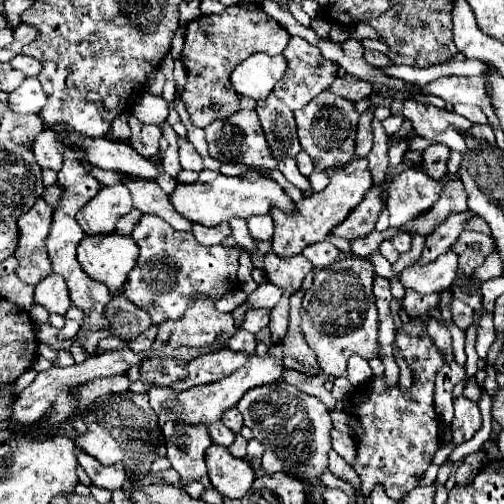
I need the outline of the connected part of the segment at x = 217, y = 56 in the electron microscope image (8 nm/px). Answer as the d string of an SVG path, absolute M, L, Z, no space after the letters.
M251 3L231 5L219 15L201 15L189 21L185 47L181 53L181 61L187 71L187 85L183 89L181 101L185 103L193 125L207 127L211 125L211 121L235 113L239 109L239 95L235 93L235 89L231 89L229 81L235 65L257 51L283 53L289 37L291 35L277 21L267 17L259 5Z

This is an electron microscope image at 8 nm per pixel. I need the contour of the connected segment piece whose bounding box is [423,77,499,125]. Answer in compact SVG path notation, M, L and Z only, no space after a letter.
M441 77L425 85L423 93L433 93L441 97L447 105L455 105L455 103L477 105L487 115L491 125L499 125L491 109L491 99L485 91L483 77Z

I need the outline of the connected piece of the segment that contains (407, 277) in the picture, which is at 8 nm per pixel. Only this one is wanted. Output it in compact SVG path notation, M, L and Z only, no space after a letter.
M447 251L445 255L437 257L429 265L411 265L405 267L399 275L399 283L405 289L413 289L417 293L429 295L449 289L457 271L457 255Z

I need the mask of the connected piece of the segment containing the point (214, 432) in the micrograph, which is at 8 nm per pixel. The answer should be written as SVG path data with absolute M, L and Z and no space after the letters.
M221 421L211 423L209 425L209 433L211 433L213 443L221 445L221 447L229 447L235 441L235 433L231 433L231 429L227 429Z

